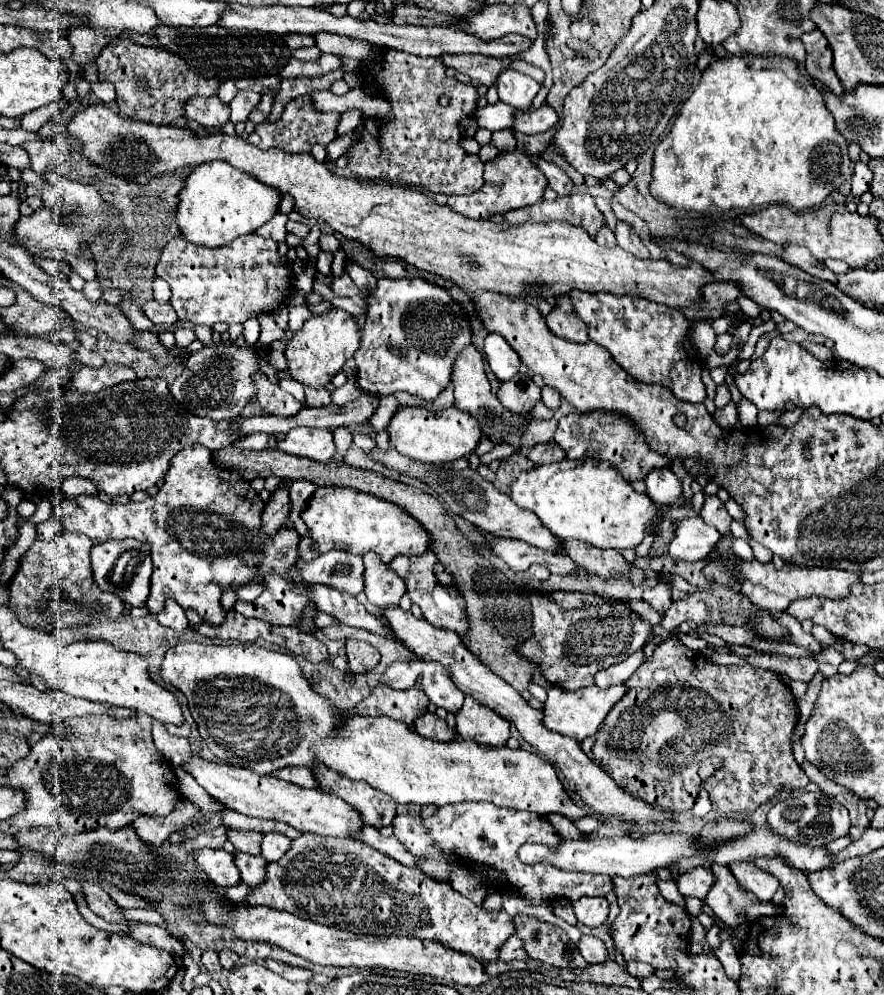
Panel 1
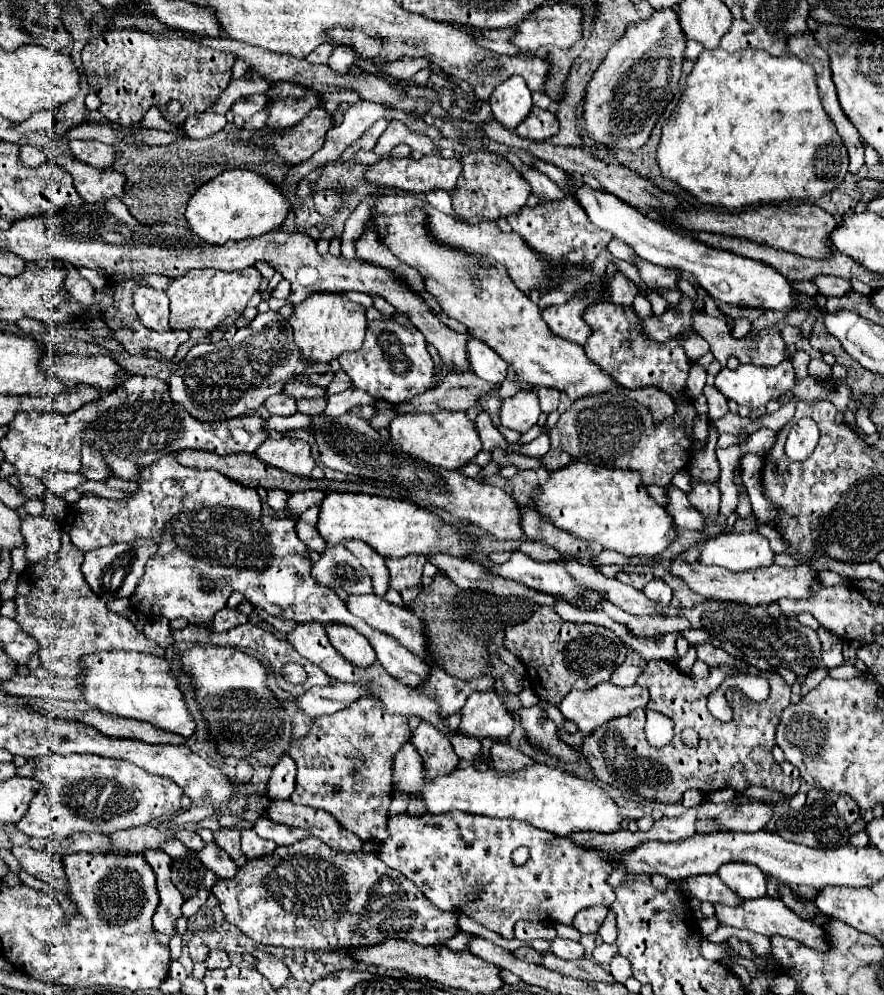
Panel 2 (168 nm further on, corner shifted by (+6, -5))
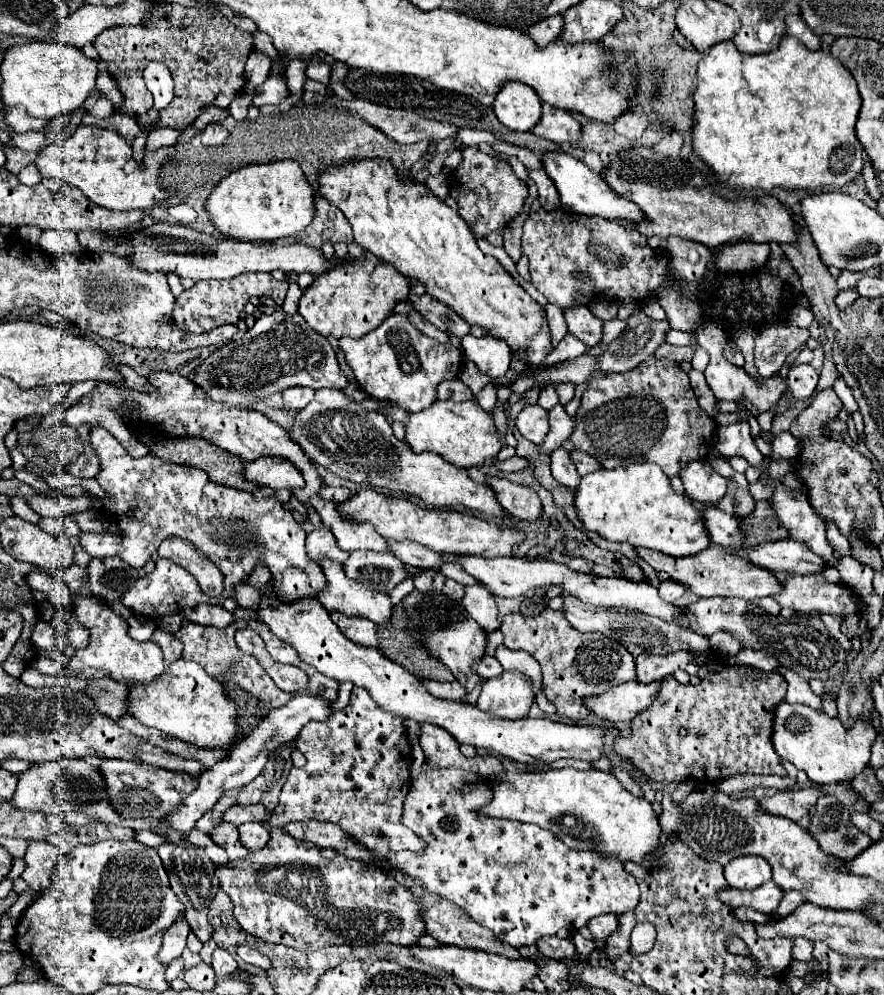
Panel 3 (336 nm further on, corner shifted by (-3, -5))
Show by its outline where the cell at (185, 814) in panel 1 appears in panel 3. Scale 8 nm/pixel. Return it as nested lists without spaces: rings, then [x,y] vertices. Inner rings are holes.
[[[180,918],[174,926],[170,926],[170,930],[166,930],[162,948],[158,952],[158,962],[162,966],[168,966],[172,960],[176,960],[184,952],[188,934],[190,934],[190,926],[188,926],[186,918]]]

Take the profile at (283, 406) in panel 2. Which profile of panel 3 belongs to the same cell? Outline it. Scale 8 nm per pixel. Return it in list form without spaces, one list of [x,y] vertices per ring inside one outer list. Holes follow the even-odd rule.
[[[294,386],[290,390],[284,390],[282,396],[284,396],[284,408],[294,412],[294,410],[302,410],[302,406],[306,406],[314,398],[314,390],[304,386]]]

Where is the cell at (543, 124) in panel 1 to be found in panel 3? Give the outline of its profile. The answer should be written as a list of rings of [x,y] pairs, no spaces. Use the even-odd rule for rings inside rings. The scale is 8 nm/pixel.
[[[546,104],[542,108],[544,108],[542,118],[532,130],[536,136],[542,136],[550,142],[564,144],[564,146],[570,146],[580,140],[582,124],[570,112],[558,110],[558,108],[546,106]]]

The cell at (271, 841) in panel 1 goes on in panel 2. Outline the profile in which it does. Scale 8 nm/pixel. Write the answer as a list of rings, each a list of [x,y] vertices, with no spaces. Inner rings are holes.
[[[243,830],[241,832],[241,850],[247,858],[263,858],[273,854],[273,850],[277,848],[275,842],[269,842],[265,838],[259,838],[257,834],[253,834],[253,830]]]

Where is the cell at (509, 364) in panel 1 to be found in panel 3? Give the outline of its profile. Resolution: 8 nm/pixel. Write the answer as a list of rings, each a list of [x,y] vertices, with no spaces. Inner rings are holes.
[[[466,334],[462,340],[462,354],[478,366],[478,370],[490,378],[504,376],[510,370],[510,348],[496,336],[472,336]]]

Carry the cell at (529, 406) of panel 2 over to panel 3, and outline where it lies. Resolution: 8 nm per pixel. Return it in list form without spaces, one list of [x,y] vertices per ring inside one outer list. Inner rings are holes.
[[[538,404],[526,406],[526,408],[518,414],[518,418],[516,418],[516,426],[518,426],[520,434],[522,434],[526,440],[530,440],[530,442],[534,442],[534,444],[540,446],[540,444],[544,442],[548,430],[550,430],[548,412],[546,412],[542,406],[538,406]]]

